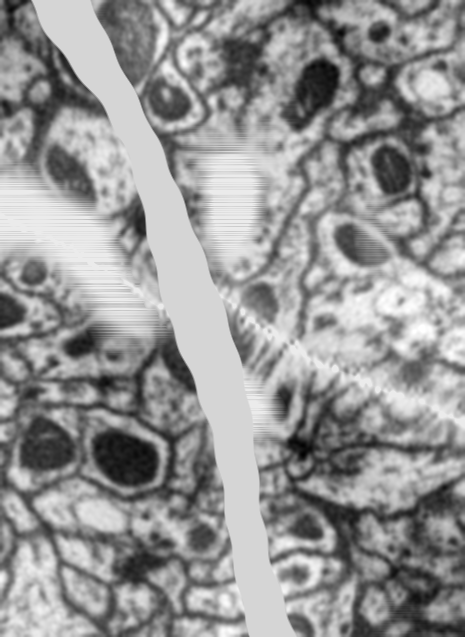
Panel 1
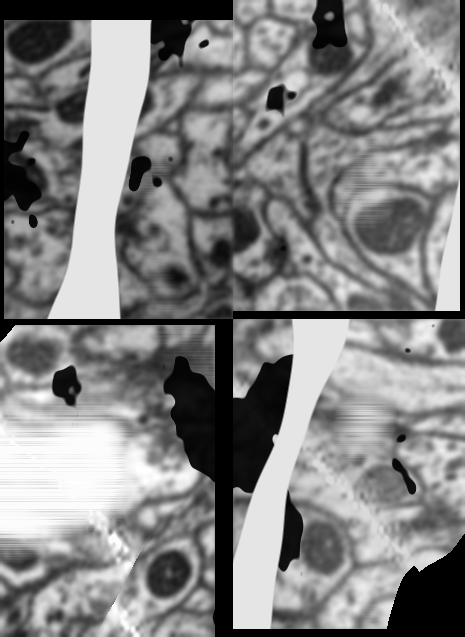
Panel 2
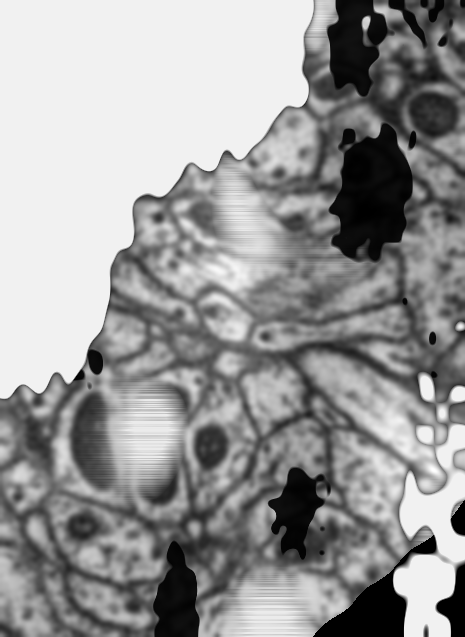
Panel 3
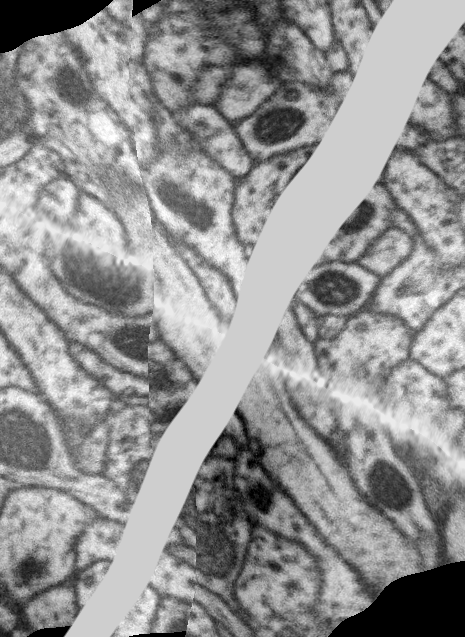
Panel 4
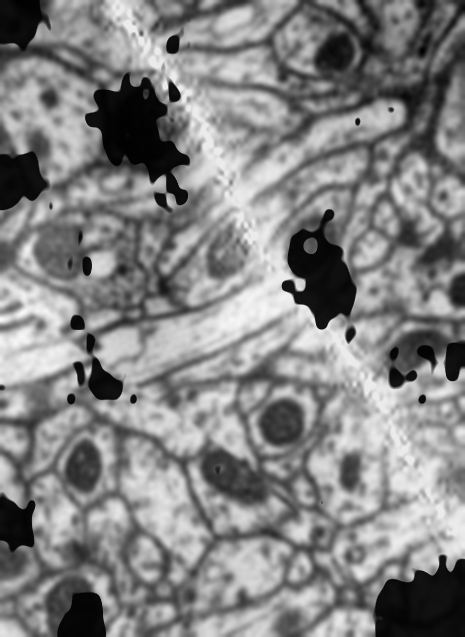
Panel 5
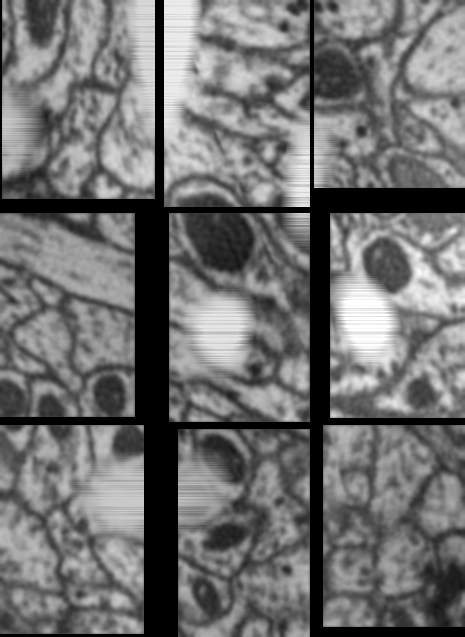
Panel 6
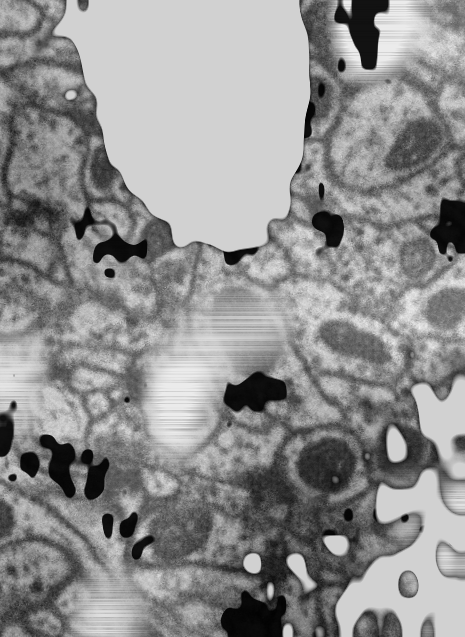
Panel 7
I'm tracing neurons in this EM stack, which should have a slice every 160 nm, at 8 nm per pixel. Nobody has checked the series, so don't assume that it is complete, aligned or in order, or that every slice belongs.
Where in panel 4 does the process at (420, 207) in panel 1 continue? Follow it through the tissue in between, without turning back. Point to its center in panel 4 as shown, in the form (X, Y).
(99, 224)

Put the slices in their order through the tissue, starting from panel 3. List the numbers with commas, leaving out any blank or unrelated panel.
3, 6, 4, 5, 2, 7, 1

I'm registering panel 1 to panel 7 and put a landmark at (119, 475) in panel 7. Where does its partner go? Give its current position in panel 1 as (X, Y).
(340, 457)

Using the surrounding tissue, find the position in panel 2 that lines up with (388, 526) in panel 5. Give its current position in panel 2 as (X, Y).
(138, 403)

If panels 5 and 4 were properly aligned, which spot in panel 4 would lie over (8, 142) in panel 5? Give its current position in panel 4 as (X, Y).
(87, 551)

